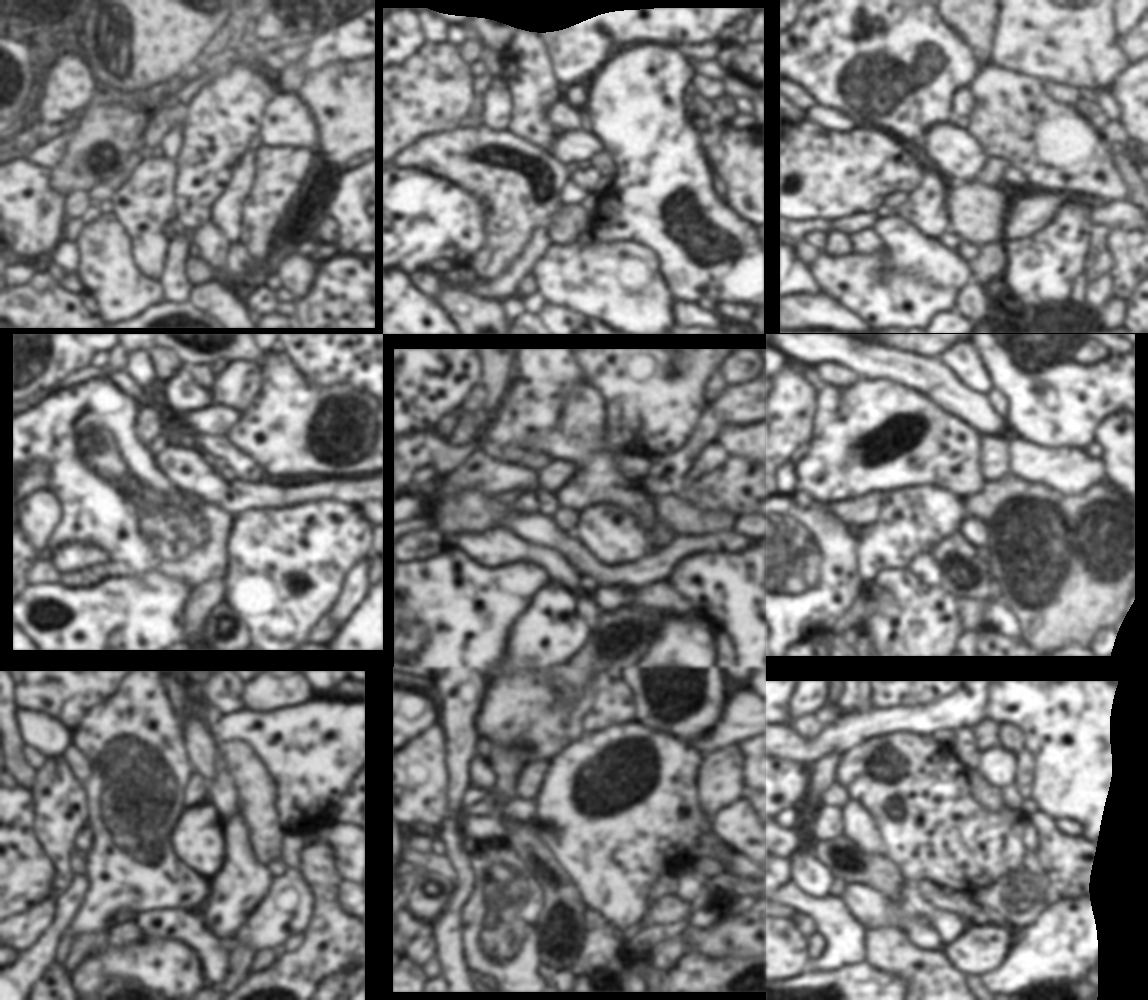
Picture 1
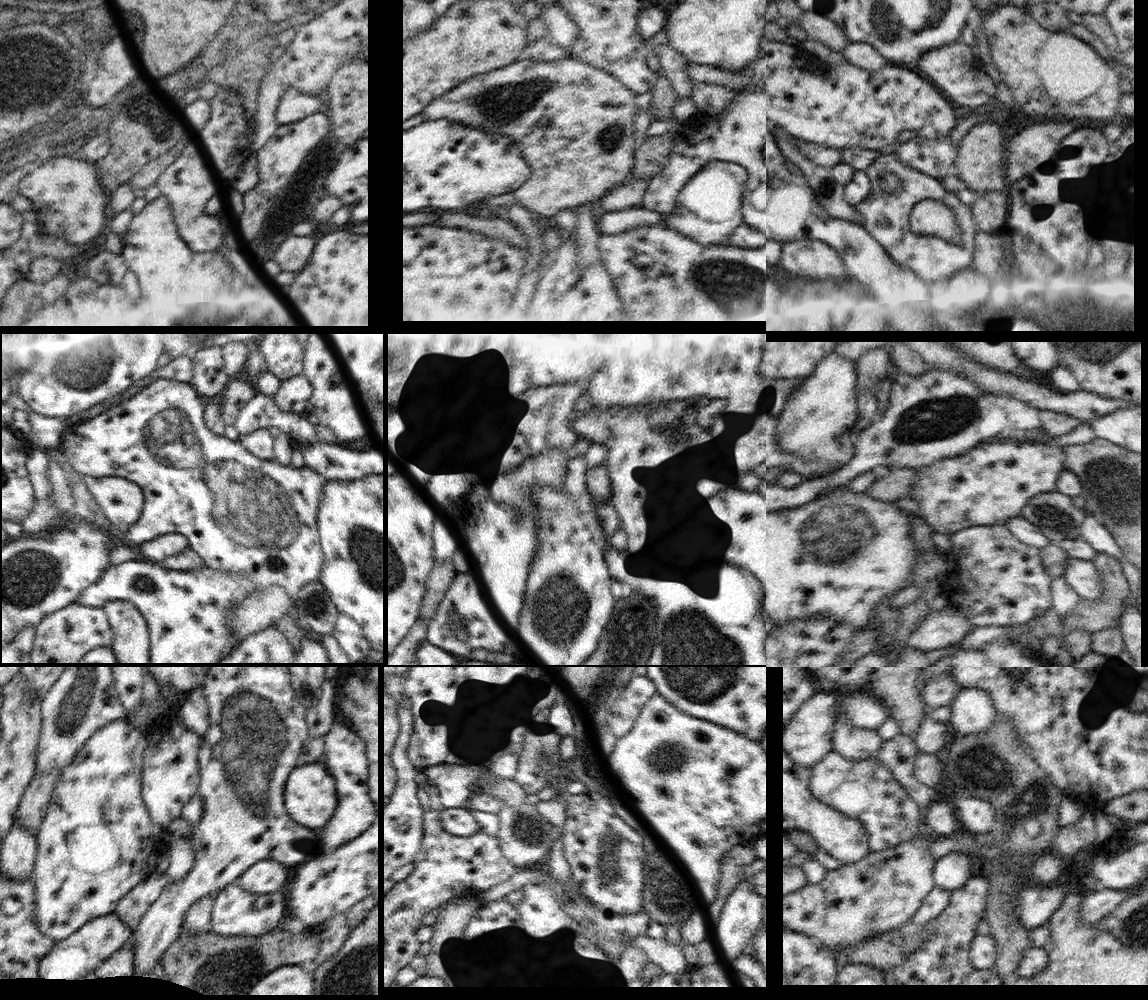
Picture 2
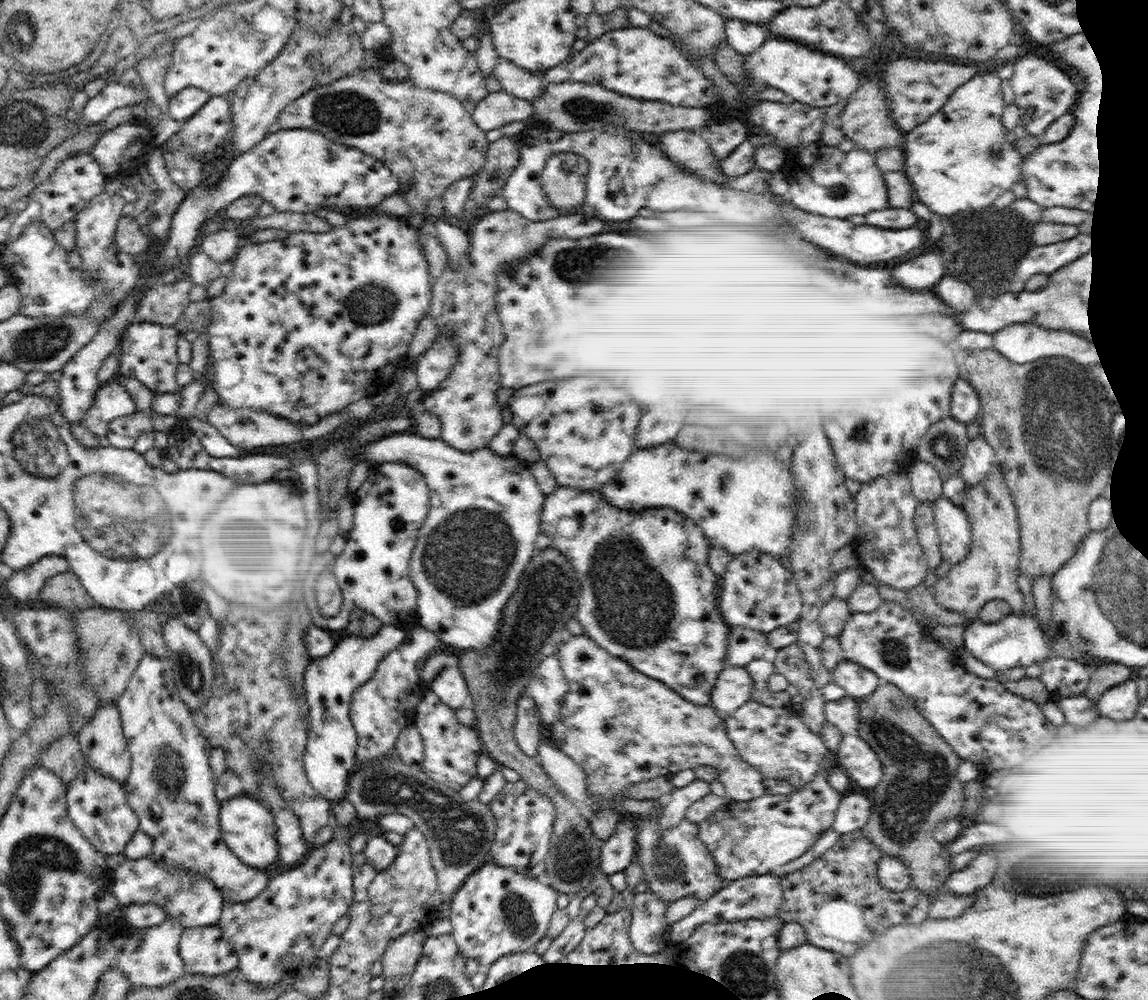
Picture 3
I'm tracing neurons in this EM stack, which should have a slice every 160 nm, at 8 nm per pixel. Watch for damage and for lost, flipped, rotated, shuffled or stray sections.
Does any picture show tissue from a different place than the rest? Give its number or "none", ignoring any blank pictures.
none

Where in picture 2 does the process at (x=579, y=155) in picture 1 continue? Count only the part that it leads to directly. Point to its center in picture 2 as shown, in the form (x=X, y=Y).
(x=841, y=106)

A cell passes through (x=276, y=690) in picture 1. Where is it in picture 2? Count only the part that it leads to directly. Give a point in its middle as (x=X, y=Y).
(x=432, y=659)

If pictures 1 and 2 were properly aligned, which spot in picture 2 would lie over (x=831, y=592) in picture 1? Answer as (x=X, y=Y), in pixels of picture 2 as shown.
(x=909, y=552)

